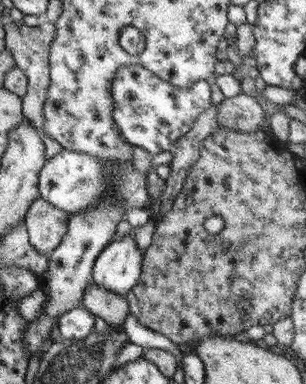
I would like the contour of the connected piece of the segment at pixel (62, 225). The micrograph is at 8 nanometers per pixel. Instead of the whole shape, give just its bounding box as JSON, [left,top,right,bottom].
[24,197,67,255]

